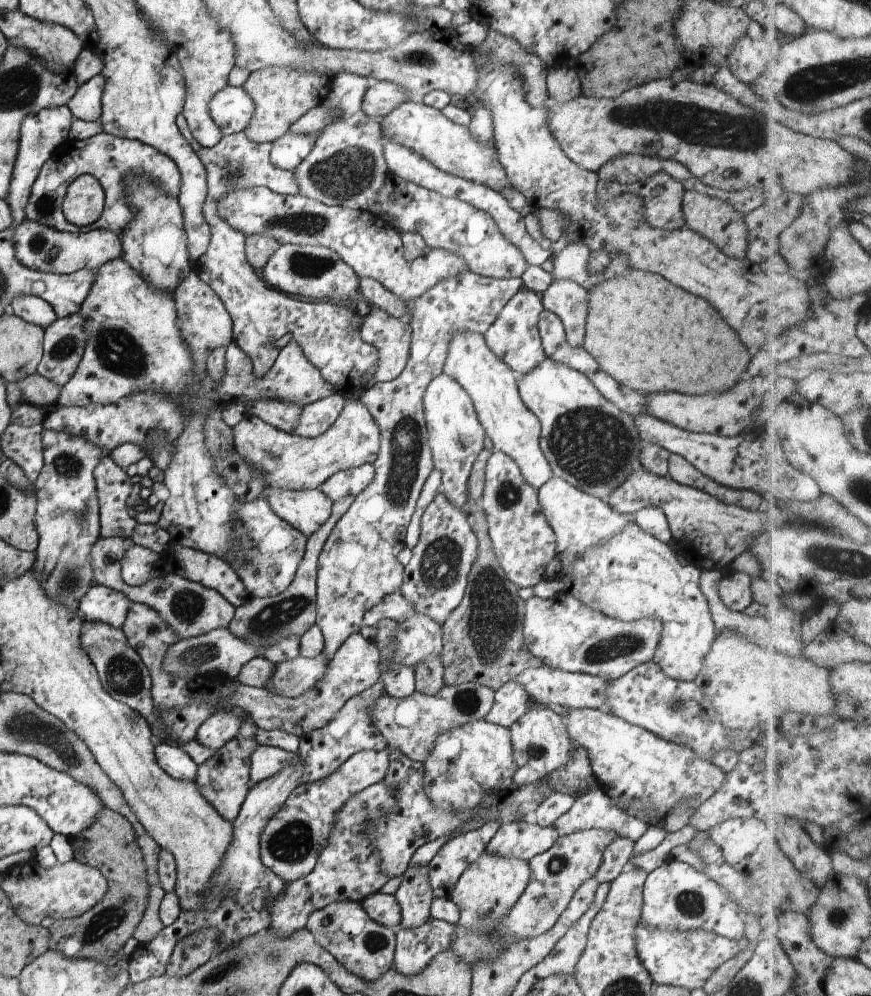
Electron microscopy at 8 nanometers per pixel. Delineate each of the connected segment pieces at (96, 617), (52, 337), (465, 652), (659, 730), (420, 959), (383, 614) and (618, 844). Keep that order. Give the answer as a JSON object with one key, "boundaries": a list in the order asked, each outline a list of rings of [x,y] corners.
{"boundaries":[[[[92,584],[78,602],[77,610],[84,620],[101,621],[117,628],[125,620],[129,603],[122,592]]],[[[78,312],[56,318],[42,332],[42,357],[36,373],[62,387],[74,373],[82,357],[86,318]]],[[[484,447],[479,451],[467,479],[469,518],[471,530],[477,538],[477,556],[468,572],[461,602],[440,626],[442,649],[439,657],[442,662],[443,685],[455,686],[474,682],[494,691],[525,669],[543,666],[543,662],[527,650],[522,635],[524,600],[519,598],[518,588],[507,580],[505,573],[499,568],[491,550],[486,520],[479,505],[486,460],[492,452],[493,448]]],[[[653,661],[634,666],[623,676],[608,681],[604,702],[604,709],[609,708],[609,713],[617,718],[644,728],[666,741],[683,744],[702,759],[710,760],[710,756],[721,749],[741,751],[741,745],[730,744],[710,700],[695,686],[694,681],[672,679]]],[[[429,918],[414,929],[397,929],[392,966],[400,975],[411,978],[429,961],[452,945],[454,925]]],[[[397,590],[385,595],[375,606],[364,612],[361,627],[373,626],[379,619],[394,620],[400,623],[411,614],[411,610],[411,603]]],[[[627,837],[611,841],[602,852],[597,870],[592,876],[598,883],[610,883],[627,866],[634,842]]]]}

